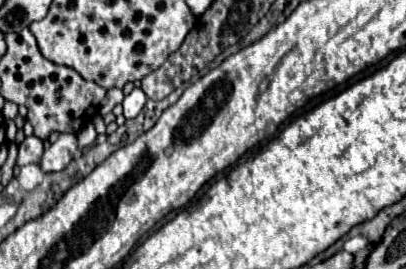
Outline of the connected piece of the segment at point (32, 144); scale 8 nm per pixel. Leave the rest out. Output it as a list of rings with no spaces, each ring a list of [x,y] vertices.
[[[35,135],[25,137],[25,141],[19,145],[19,157],[17,157],[17,165],[29,165],[29,163],[39,163],[43,155],[43,141],[37,139]]]

